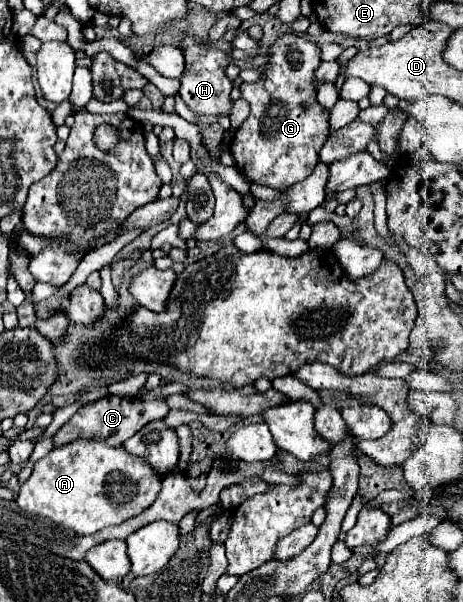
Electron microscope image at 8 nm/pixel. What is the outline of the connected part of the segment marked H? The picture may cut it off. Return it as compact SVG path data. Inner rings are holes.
M183 38L183 48L185 48L185 64L187 64L185 78L181 78L181 88L179 88L183 102L197 116L229 114L231 104L233 104L229 98L233 82L225 76L225 66L229 64L227 56L217 48L211 48L207 44L199 44L195 38Z

